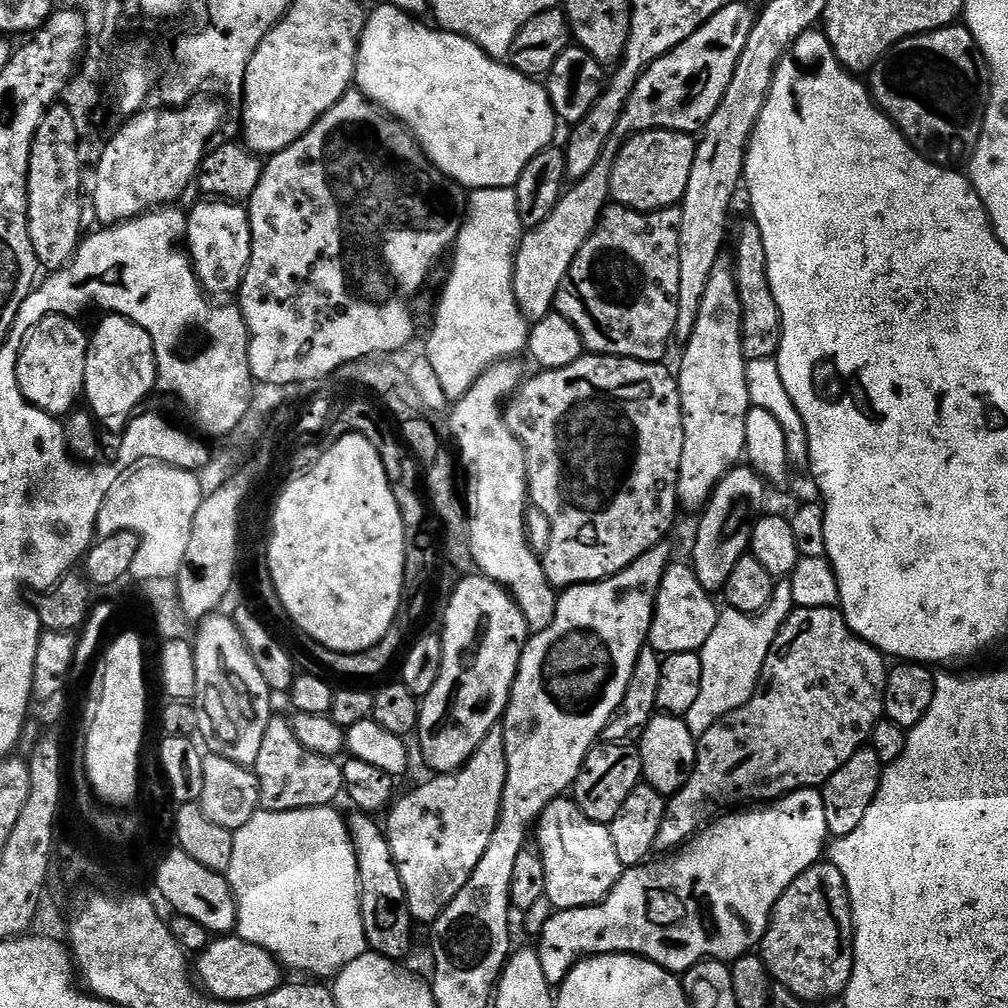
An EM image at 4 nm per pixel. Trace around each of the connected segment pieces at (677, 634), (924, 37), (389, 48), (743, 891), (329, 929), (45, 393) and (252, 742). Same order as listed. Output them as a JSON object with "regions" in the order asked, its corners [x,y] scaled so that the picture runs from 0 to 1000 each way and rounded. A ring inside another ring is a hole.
{"regions":[[[[668,558],[657,569],[655,584],[651,590],[651,604],[647,610],[647,620],[643,626],[643,639],[656,652],[693,647],[698,642],[700,633],[708,629],[715,604],[710,603],[707,588],[701,587],[692,577],[686,559]]],[[[959,26],[932,28],[894,40],[890,47],[875,57],[863,68],[863,90],[870,107],[884,117],[893,132],[914,155],[922,156],[926,163],[935,167],[948,169],[959,164],[968,152],[972,130],[976,124],[977,71],[976,55],[972,53],[970,42],[964,37]]],[[[384,2],[378,3],[378,8],[373,13],[366,15],[361,22],[361,32],[357,35],[357,49],[353,55],[353,77],[352,86],[360,91],[370,103],[380,107],[385,114],[397,120],[402,127],[408,131],[409,135],[416,143],[417,148],[424,155],[429,166],[434,171],[438,172],[441,177],[450,183],[455,183],[461,188],[471,188],[474,187],[511,187],[518,169],[541,147],[549,142],[552,135],[554,120],[552,111],[546,105],[544,88],[535,78],[519,75],[513,67],[505,65],[503,63],[490,60],[472,45],[469,40],[463,40],[453,32],[441,32],[434,30],[432,27],[424,28],[421,24],[412,24],[410,17],[406,13],[399,12],[387,6]]],[[[797,782],[791,786],[783,786],[781,790],[775,790],[774,793],[759,797],[757,800],[746,800],[743,802],[746,802],[743,806],[726,804],[705,814],[697,824],[688,829],[682,837],[655,851],[659,853],[648,852],[646,855],[633,857],[630,861],[620,861],[619,868],[616,869],[615,874],[609,878],[605,888],[596,896],[586,897],[584,901],[562,901],[549,904],[547,906],[549,909],[541,915],[540,922],[536,925],[536,937],[534,936],[538,962],[545,974],[549,978],[559,976],[562,969],[563,969],[563,963],[571,956],[574,956],[576,952],[585,948],[609,948],[612,946],[637,948],[639,951],[649,954],[655,960],[660,960],[662,964],[678,966],[685,963],[689,956],[696,955],[697,952],[725,954],[731,952],[734,948],[743,947],[757,933],[772,891],[776,891],[776,887],[788,875],[788,871],[795,869],[804,859],[814,856],[816,849],[813,848],[816,845],[818,848],[819,838],[823,833],[821,820],[819,819],[819,800],[817,799],[816,785],[809,782]]],[[[332,801],[305,802],[304,804],[288,804],[287,806],[264,806],[256,805],[244,819],[240,819],[232,826],[232,851],[228,851],[228,859],[224,866],[226,878],[230,880],[230,886],[234,892],[234,923],[233,928],[237,929],[246,937],[256,938],[267,947],[274,949],[283,961],[291,960],[294,964],[307,964],[307,969],[321,970],[317,968],[332,969],[334,964],[351,950],[355,950],[360,944],[366,943],[363,923],[357,906],[357,876],[355,875],[355,855],[351,847],[349,832],[345,826],[345,818],[342,811],[333,807]]],[[[48,313],[40,320],[33,323],[28,331],[20,337],[22,345],[17,355],[16,375],[18,383],[27,399],[39,407],[57,415],[68,412],[73,406],[77,395],[82,394],[84,383],[85,355],[88,332],[83,329],[72,314]]],[[[203,610],[192,627],[192,657],[196,665],[194,694],[201,713],[210,721],[209,745],[243,760],[253,759],[260,728],[270,714],[272,688],[252,657],[233,614]]]]}

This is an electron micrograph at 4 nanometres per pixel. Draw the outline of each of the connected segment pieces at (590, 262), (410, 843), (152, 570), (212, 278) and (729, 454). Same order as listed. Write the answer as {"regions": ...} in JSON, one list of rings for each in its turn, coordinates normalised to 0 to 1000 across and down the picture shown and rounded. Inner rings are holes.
{"regions":[[[[604,204],[595,212],[591,228],[581,236],[577,248],[569,256],[562,276],[552,293],[551,309],[556,311],[569,323],[577,335],[580,346],[584,350],[597,353],[619,353],[622,357],[638,357],[640,361],[658,358],[663,349],[663,340],[668,340],[673,319],[673,240],[675,239],[675,207],[674,205],[659,206],[656,210],[631,210],[627,206]]],[[[493,720],[484,725],[482,732],[474,740],[474,744],[463,754],[456,765],[430,769],[428,771],[430,774],[423,775],[418,782],[413,782],[410,786],[403,787],[401,791],[398,789],[396,793],[388,799],[387,805],[384,807],[384,810],[386,810],[385,817],[383,816],[383,828],[387,835],[387,847],[391,847],[391,855],[395,859],[395,871],[399,871],[399,879],[403,883],[403,895],[405,896],[405,902],[407,903],[410,914],[417,916],[418,913],[422,919],[428,918],[433,914],[442,903],[442,899],[446,894],[454,887],[454,883],[458,883],[458,879],[462,879],[462,875],[466,871],[466,867],[474,859],[474,855],[478,855],[478,847],[482,847],[482,839],[486,839],[486,831],[490,827],[492,816],[496,814],[496,797],[498,796],[498,788],[500,787],[503,759],[500,724],[499,721]]],[[[147,458],[128,467],[109,486],[97,508],[95,528],[100,533],[112,532],[118,528],[132,528],[139,533],[139,545],[135,551],[139,575],[172,574],[179,567],[185,554],[192,510],[196,510],[196,502],[201,496],[193,467]]],[[[202,196],[199,199],[199,202],[192,203],[190,211],[188,209],[185,214],[185,249],[190,259],[190,266],[194,269],[203,291],[237,291],[250,247],[246,207],[238,200],[219,200],[209,196]]],[[[715,252],[704,268],[704,280],[700,280],[700,292],[696,292],[696,304],[690,313],[688,327],[678,342],[679,354],[673,365],[675,398],[679,412],[679,441],[677,442],[677,462],[673,470],[673,500],[688,510],[693,509],[712,478],[739,455],[738,447],[740,415],[745,402],[741,389],[741,360],[736,351],[734,335],[733,298],[731,296],[730,272],[727,257]]]]}

